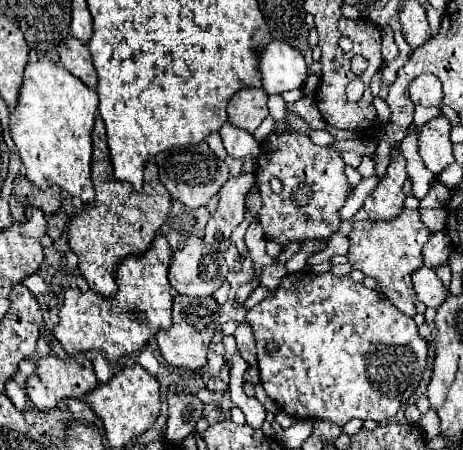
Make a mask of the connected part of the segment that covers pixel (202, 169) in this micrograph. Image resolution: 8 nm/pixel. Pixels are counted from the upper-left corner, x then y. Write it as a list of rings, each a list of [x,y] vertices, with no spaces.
[[[200,143],[194,147],[170,149],[166,153],[160,153],[156,157],[156,165],[160,169],[160,181],[170,191],[170,195],[190,209],[204,207],[214,195],[218,195],[222,185],[228,181],[226,163],[220,161],[206,143]]]

